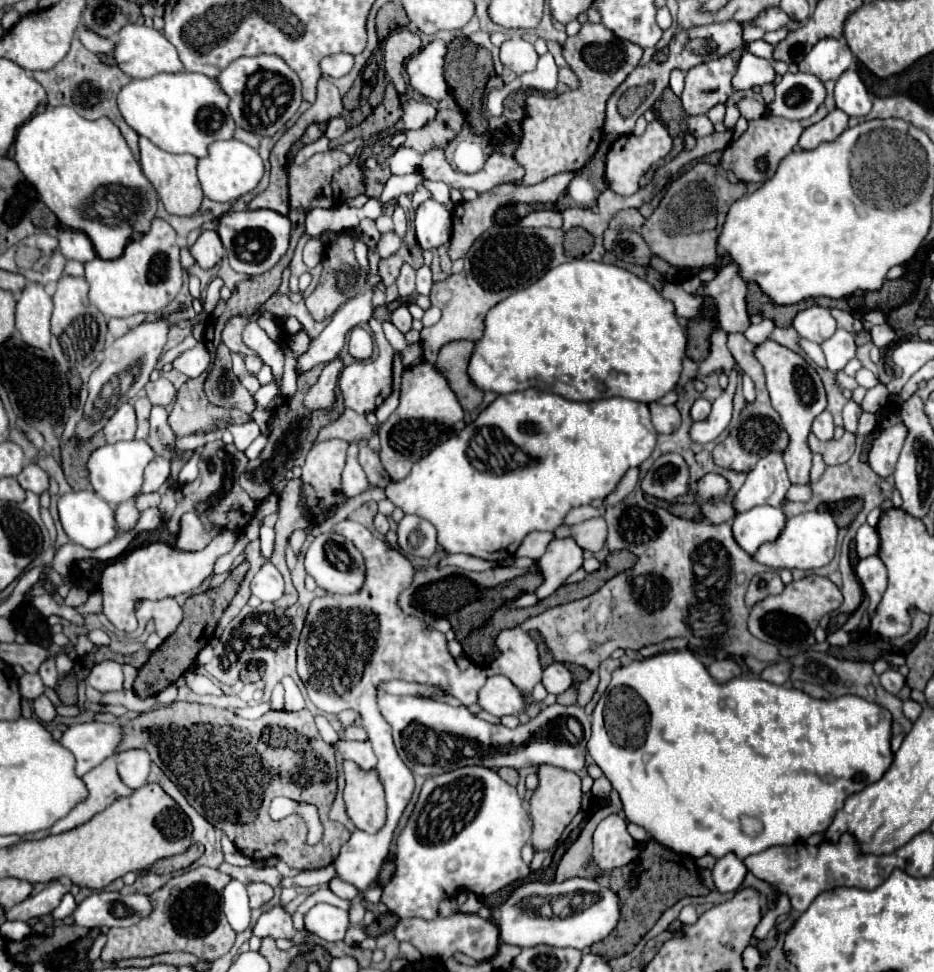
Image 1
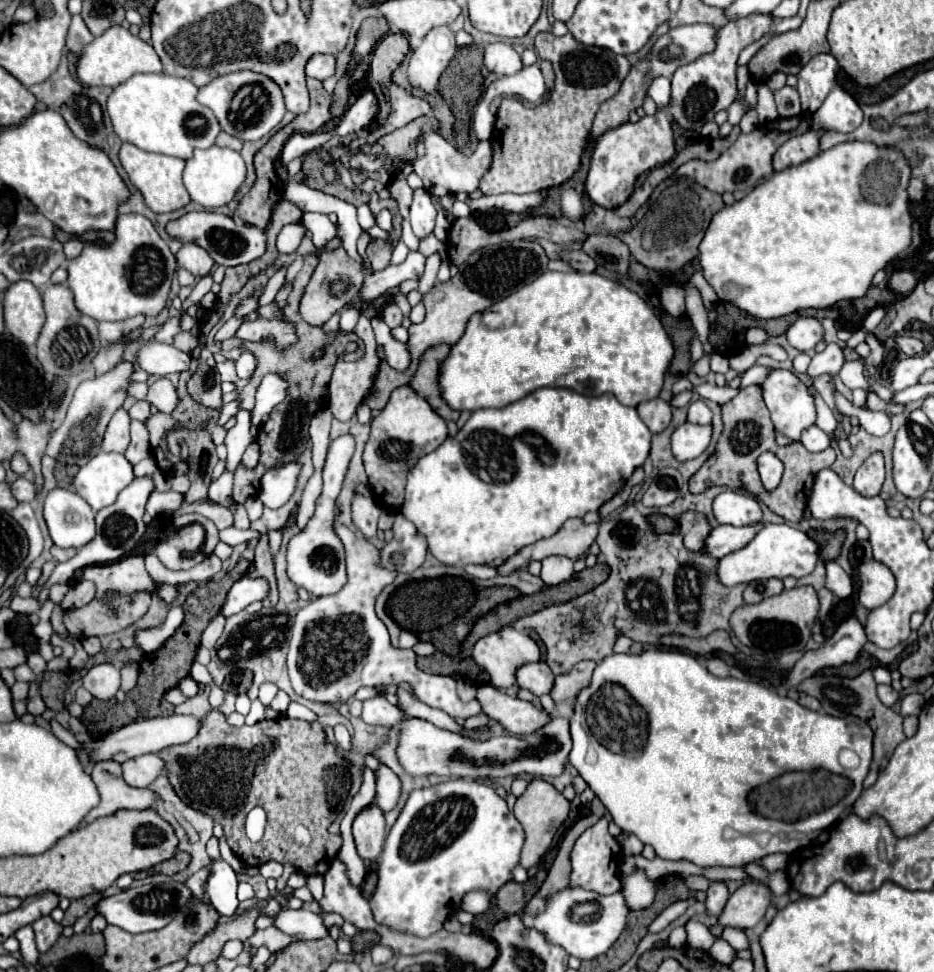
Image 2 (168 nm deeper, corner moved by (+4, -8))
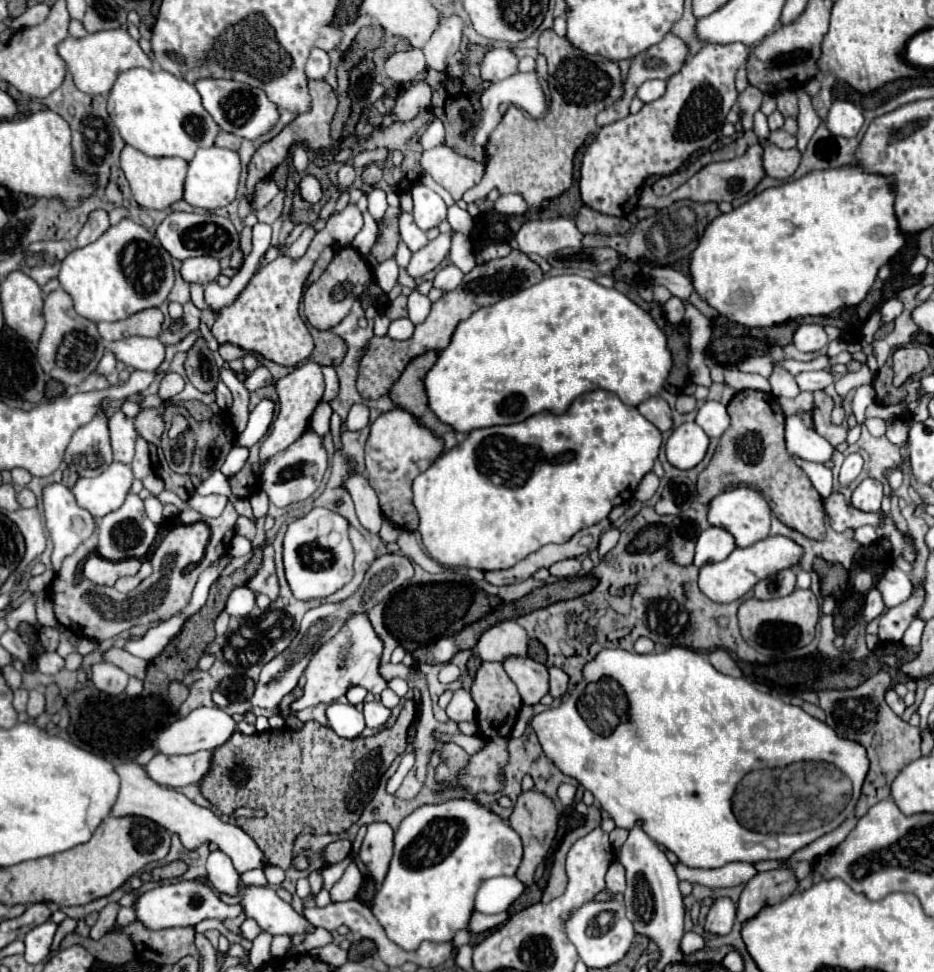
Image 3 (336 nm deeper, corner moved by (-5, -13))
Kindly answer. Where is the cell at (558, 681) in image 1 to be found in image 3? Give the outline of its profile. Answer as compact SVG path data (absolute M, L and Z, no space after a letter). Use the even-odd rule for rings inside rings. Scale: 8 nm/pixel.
M508 657L502 665L516 683L524 703L536 705L550 691L550 675L542 663L524 657Z

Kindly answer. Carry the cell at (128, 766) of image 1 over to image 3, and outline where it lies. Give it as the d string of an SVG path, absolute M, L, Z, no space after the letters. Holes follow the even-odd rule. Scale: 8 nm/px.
M198 751L192 755L156 755L152 757L144 769L146 775L164 787L184 787L190 783L198 783L206 771L210 769L212 751Z

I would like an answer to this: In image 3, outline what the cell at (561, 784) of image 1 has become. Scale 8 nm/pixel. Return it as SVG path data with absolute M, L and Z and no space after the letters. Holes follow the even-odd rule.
M522 791L516 805L514 805L514 811L510 815L510 825L514 827L514 831L522 837L522 843L524 843L524 859L522 859L522 865L520 869L516 871L516 877L524 883L524 885L530 885L532 883L532 877L534 877L534 871L536 867L542 863L542 859L546 857L554 837L556 837L556 831L558 831L558 819L560 819L560 811L556 809L554 801L540 793L540 791Z

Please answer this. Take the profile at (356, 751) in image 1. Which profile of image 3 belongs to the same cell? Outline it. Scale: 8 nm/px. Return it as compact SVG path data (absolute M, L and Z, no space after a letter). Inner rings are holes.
M352 857L342 879L334 883L334 887L330 889L330 895L332 895L332 901L350 901L358 895L360 891L360 885L362 885L362 873L358 869L358 863L356 859Z

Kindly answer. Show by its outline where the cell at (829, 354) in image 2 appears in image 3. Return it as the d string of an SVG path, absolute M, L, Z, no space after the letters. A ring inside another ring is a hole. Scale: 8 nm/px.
M822 369L822 371L810 371L810 373L800 373L796 375L796 383L802 391L822 391L826 389L830 383L834 381L834 375L830 369Z

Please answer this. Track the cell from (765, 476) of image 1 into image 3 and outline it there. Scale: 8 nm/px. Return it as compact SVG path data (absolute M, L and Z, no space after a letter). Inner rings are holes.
M736 487L736 489L720 493L718 497L714 497L710 501L708 521L716 527L722 527L722 529L730 531L734 535L738 547L748 547L748 545L764 539L770 533L770 513L772 511L770 511L768 503L758 493L754 493L746 487Z

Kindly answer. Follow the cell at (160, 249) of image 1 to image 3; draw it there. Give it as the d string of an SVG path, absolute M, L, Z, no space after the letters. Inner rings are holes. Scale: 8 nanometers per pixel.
M122 219L118 225L112 225L98 241L82 249L74 249L62 261L58 281L62 289L74 299L74 309L82 317L94 323L100 321L112 323L132 317L142 309L160 307L174 285L174 267L170 253L162 249L156 235L152 235L146 227L138 225L132 219ZM130 245L138 247L138 257L130 261L130 277L128 277L128 271L122 261L126 247Z

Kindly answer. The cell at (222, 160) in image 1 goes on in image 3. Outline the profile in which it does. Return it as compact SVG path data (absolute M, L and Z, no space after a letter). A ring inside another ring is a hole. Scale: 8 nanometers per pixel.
M220 147L198 149L194 159L188 163L184 201L188 201L194 207L206 209L206 211L214 211L214 209L230 205L236 199L240 171L242 171L242 163L240 163L240 155L236 151L220 149Z

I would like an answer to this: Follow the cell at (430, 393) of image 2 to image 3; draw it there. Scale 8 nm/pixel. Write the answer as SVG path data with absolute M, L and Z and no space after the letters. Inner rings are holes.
M428 351L420 357L416 357L414 361L410 361L408 367L404 369L404 373L400 375L400 379L394 383L394 387L390 391L390 399L394 401L396 407L402 407L402 409L410 411L414 417L418 417L436 435L444 435L450 431L450 425L446 425L446 423L438 421L438 417L434 417L432 409L428 407L426 387L424 387L424 377L432 369L434 361L438 361L436 351Z

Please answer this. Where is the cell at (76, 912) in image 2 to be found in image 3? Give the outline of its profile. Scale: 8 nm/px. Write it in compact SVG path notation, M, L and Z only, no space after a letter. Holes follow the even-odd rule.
M64 919L60 925L58 925L58 931L56 931L56 937L54 937L54 943L52 943L52 951L56 951L58 949L58 945L60 945L60 941L68 935L68 933L72 933L74 929L76 929L76 925L78 925L78 919Z

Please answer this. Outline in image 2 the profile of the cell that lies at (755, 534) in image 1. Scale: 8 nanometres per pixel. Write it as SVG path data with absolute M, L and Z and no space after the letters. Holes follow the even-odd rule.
M753 524L753 528L733 528L733 526L715 526L705 538L703 552L711 558L721 558L737 548L743 548L755 534L761 524Z

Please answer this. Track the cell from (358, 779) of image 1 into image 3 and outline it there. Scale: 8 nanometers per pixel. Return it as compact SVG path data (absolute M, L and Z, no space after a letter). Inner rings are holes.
M384 821L370 823L368 831L364 835L362 847L358 851L358 857L368 867L370 875L376 881L376 887L384 881L384 877L388 873L388 865L393 856L393 839L394 829L388 823L384 823Z

